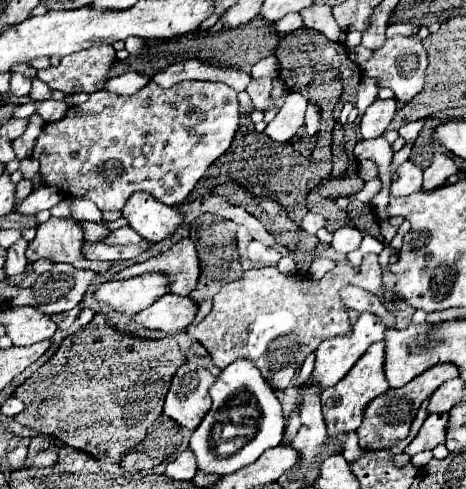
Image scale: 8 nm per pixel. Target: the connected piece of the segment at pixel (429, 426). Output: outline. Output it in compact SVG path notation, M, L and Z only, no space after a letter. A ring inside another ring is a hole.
M431 414L425 424L421 426L419 434L415 436L415 440L405 448L405 452L409 456L423 452L423 450L433 450L437 444L445 444L445 430L447 430L447 422L449 422L449 414Z

